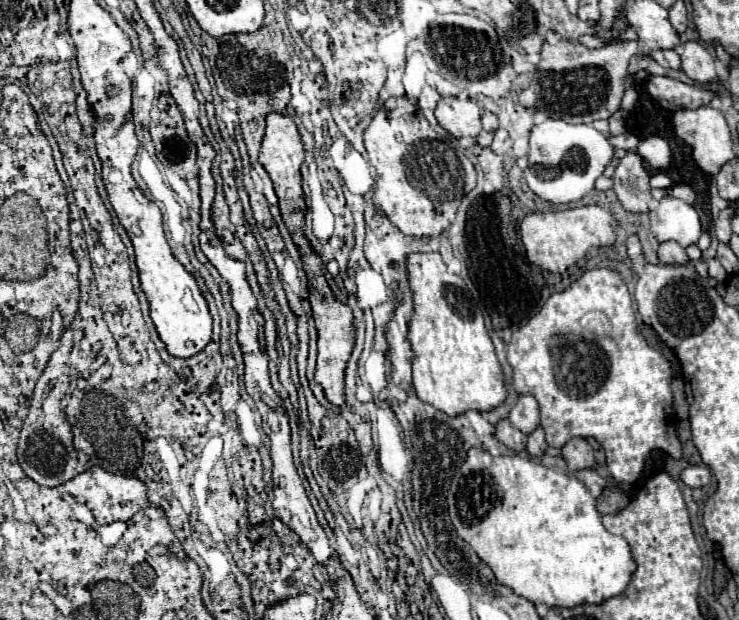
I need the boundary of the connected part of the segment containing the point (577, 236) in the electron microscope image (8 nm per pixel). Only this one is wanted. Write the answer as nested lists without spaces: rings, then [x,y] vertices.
[[[580,206],[564,212],[534,212],[528,214],[520,224],[522,242],[530,262],[550,272],[564,272],[576,264],[592,246],[614,244],[612,214],[600,206]]]

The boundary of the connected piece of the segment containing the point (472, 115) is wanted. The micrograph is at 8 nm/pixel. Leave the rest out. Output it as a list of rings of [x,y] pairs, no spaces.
[[[444,98],[436,106],[438,122],[456,138],[476,138],[482,130],[480,122],[482,110],[472,100],[458,100],[458,98]]]

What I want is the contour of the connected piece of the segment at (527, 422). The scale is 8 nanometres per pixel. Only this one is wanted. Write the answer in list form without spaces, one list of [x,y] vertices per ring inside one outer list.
[[[520,396],[510,412],[510,424],[524,434],[534,432],[540,426],[540,408],[534,396]]]

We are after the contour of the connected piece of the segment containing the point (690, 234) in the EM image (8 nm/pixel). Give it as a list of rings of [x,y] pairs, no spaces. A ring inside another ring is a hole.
[[[666,196],[654,210],[650,210],[650,230],[658,242],[676,240],[686,248],[698,242],[702,226],[694,206]]]

